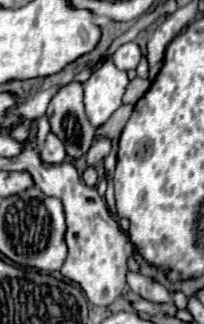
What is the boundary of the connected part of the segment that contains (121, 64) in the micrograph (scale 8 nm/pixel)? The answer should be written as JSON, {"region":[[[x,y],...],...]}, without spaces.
{"region":[[[124,43],[114,55],[112,55],[112,61],[118,69],[122,71],[130,71],[130,69],[136,69],[138,61],[142,57],[142,51],[136,43]]]}

